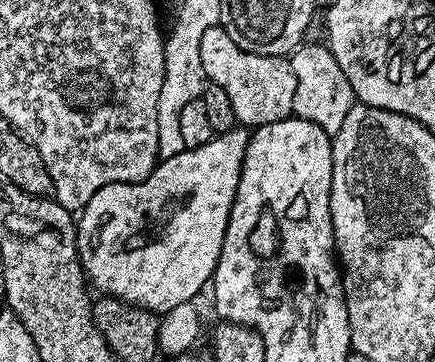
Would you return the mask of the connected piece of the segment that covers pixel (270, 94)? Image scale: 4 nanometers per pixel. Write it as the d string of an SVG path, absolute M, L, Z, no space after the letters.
M216 25L208 28L208 32L204 32L204 40L200 40L200 60L204 60L207 79L224 88L234 117L243 127L257 128L294 114L296 76L285 57L245 51L228 32Z

